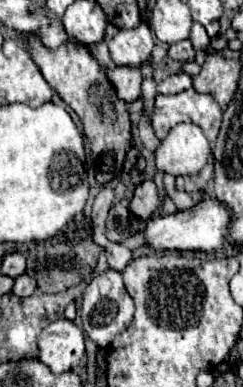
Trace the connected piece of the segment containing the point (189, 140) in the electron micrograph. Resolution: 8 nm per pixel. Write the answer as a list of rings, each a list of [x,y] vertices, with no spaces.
[[[178,124],[156,150],[156,168],[172,176],[198,174],[210,156],[210,142],[196,124]]]

